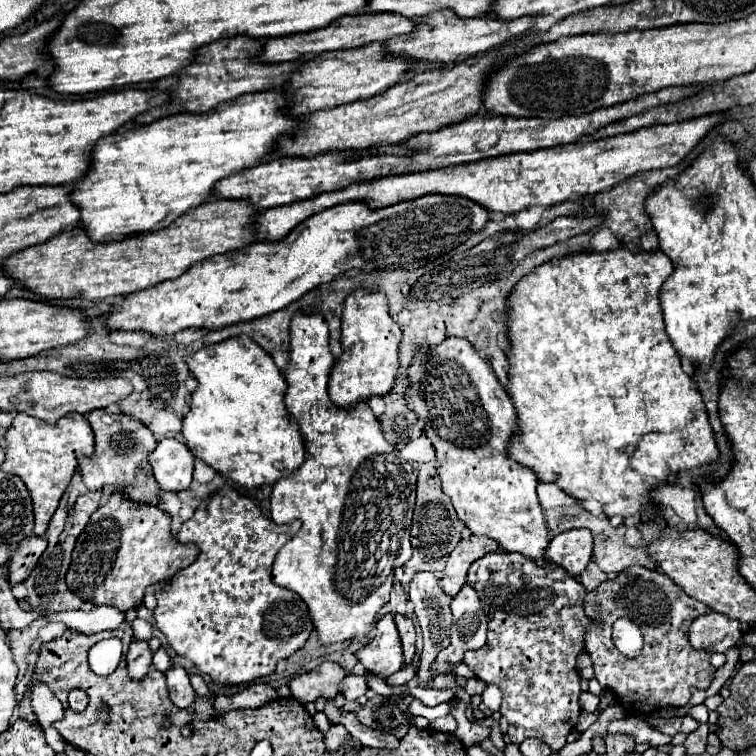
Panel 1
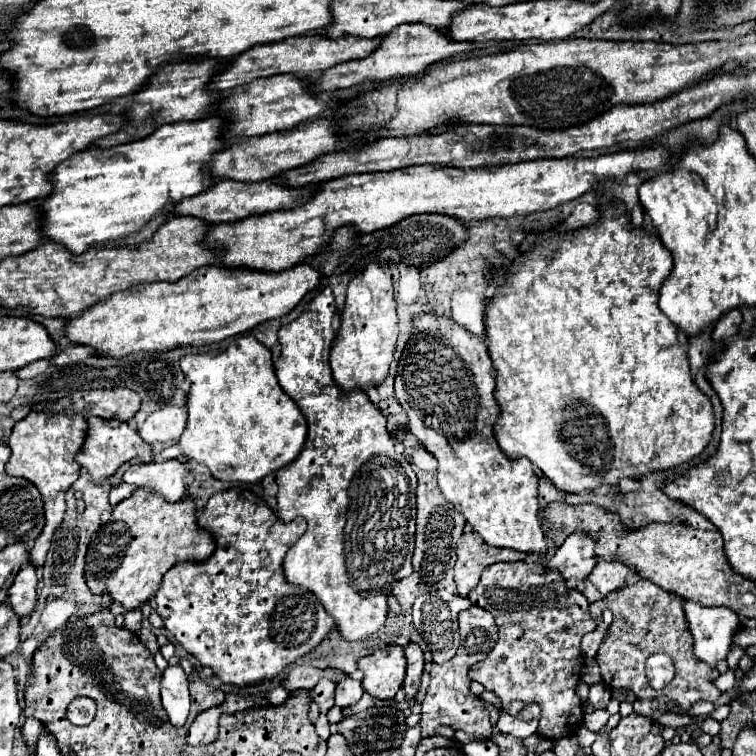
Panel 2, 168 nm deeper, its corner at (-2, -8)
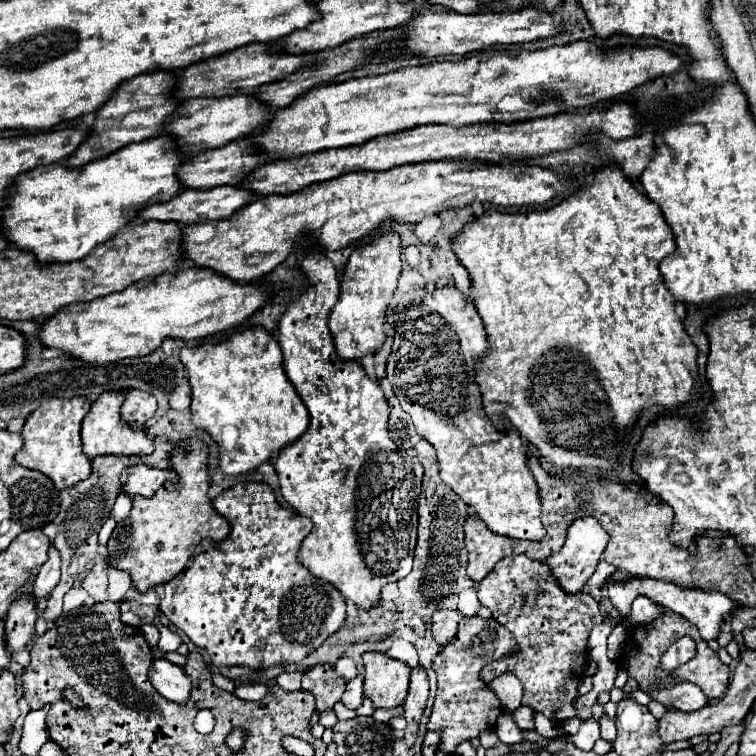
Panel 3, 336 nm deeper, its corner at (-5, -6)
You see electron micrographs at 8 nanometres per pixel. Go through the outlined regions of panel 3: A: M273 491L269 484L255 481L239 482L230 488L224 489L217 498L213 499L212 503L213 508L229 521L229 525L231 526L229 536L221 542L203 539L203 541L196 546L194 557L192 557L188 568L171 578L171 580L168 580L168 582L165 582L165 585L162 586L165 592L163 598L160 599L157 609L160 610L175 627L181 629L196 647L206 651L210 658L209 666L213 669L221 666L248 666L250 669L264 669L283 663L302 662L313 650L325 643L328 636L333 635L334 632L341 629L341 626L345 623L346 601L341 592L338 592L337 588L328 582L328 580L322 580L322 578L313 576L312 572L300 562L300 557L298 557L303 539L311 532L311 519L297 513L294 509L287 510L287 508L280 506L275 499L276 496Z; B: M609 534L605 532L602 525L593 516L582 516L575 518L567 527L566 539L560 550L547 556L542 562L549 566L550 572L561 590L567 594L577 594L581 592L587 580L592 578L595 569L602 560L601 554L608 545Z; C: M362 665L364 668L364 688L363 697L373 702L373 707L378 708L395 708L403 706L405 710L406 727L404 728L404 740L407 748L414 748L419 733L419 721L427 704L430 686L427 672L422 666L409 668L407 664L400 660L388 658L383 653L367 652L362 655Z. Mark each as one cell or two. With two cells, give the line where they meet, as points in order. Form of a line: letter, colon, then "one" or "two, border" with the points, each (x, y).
A: one
B: one
C: two, border (412, 669), (409, 674), (409, 685), (403, 704)

